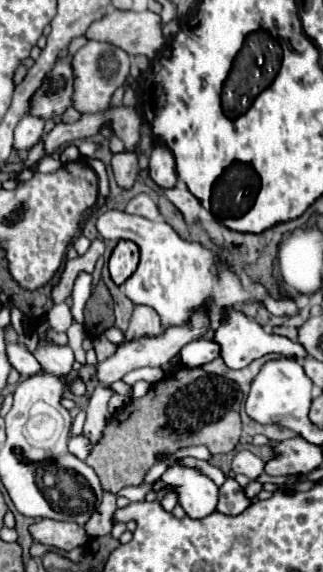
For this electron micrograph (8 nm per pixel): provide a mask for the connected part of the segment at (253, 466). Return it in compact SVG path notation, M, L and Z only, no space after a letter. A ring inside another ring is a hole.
M241 449L241 451L235 453L231 465L233 465L231 469L233 469L235 473L243 473L243 475L247 475L247 477L253 481L253 479L257 479L257 477L263 473L263 465L265 465L265 463L263 463L257 455L253 455L251 451Z

